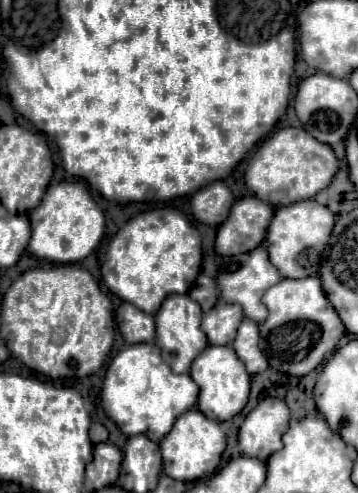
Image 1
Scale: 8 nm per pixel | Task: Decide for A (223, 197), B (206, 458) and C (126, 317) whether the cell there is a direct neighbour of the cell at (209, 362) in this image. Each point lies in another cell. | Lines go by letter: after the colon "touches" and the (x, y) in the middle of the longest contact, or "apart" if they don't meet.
A: apart
B: touches (207, 416)
C: apart

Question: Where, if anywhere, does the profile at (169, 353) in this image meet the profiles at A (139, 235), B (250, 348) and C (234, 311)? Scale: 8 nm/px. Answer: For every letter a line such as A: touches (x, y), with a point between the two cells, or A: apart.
A: touches (167, 297)
B: apart
C: touches (203, 330)

